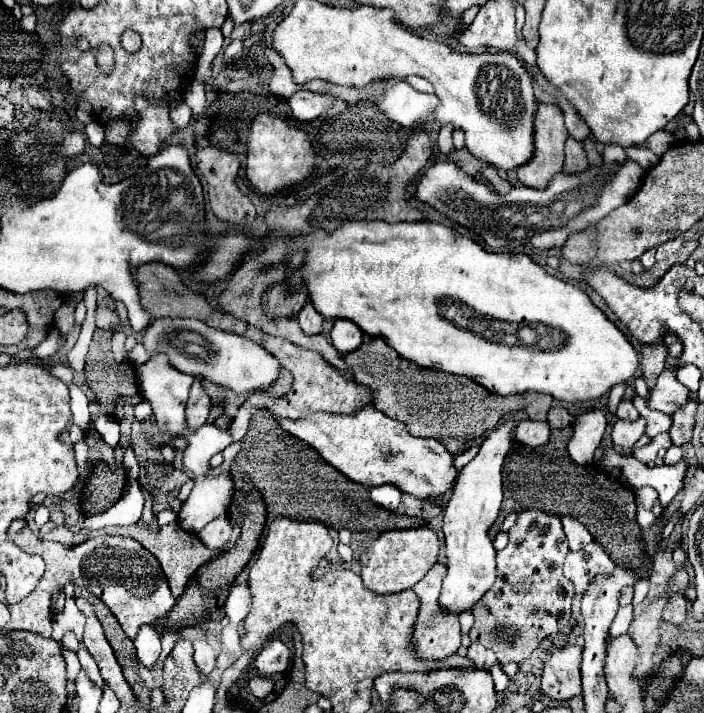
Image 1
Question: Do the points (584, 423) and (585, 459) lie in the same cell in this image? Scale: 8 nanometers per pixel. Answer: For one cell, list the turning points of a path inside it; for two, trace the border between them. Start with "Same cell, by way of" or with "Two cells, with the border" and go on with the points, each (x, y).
Same cell, by way of (585, 441)

